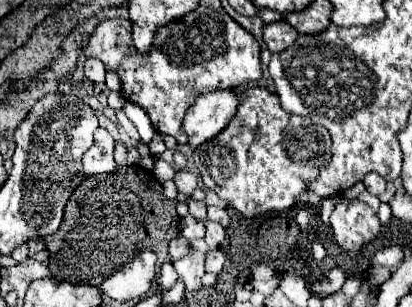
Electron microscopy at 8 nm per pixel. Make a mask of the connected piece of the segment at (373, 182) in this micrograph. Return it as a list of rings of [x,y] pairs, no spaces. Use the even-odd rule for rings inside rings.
[[[377,173],[365,175],[363,185],[371,195],[381,195],[385,191],[385,179],[381,179],[381,175],[377,175]]]

